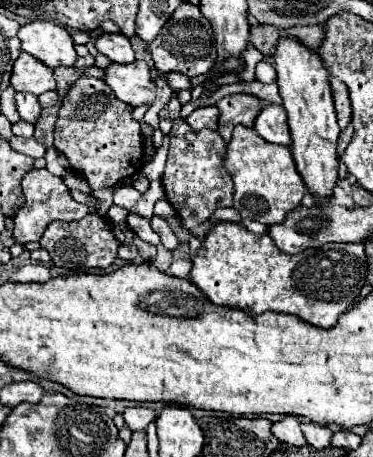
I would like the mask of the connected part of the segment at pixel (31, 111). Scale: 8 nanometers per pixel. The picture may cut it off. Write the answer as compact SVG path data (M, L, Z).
M18 92L16 94L16 108L18 108L20 118L30 122L30 124L36 124L38 118L40 118L40 112L42 112L38 98L30 92Z

